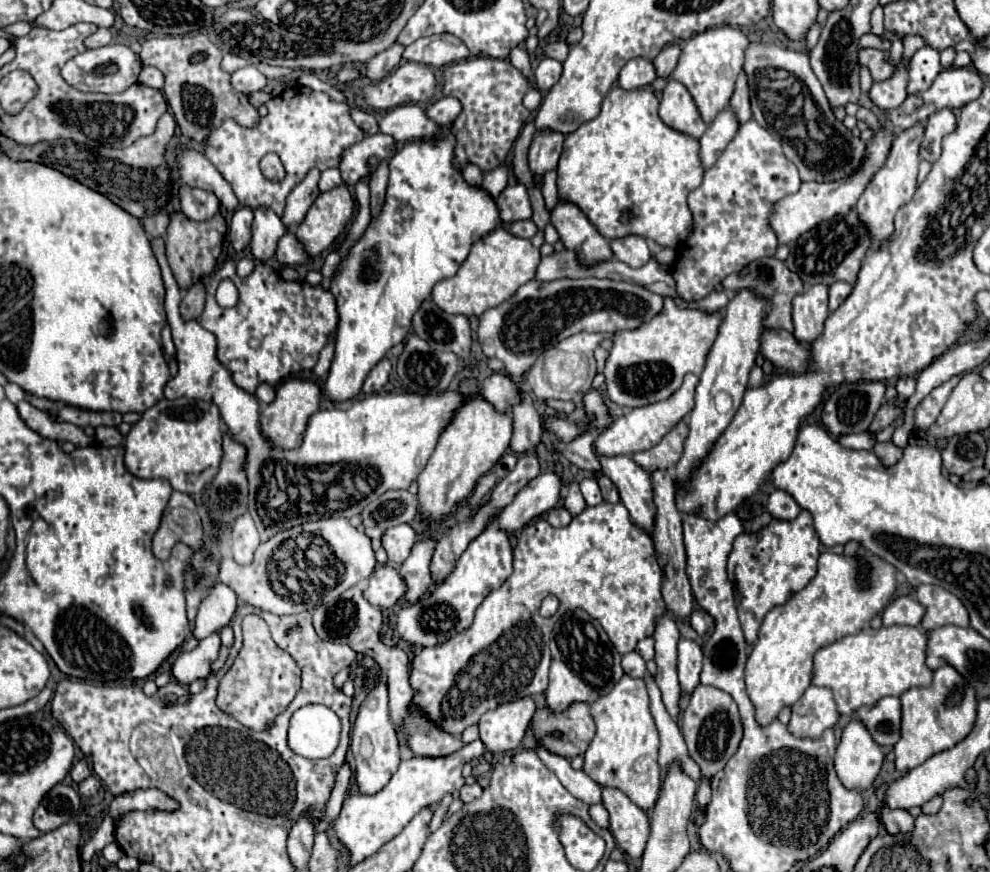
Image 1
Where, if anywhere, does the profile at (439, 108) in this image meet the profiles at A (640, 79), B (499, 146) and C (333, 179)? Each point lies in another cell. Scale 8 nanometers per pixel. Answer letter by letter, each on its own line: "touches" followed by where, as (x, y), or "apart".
A: apart
B: touches (460, 110)
C: apart

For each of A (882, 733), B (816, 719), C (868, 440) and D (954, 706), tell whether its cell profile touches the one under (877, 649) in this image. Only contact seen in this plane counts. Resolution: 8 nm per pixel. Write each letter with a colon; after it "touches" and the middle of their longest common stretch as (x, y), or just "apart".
A: touches (875, 701)
B: touches (832, 695)
C: apart
D: touches (919, 686)

